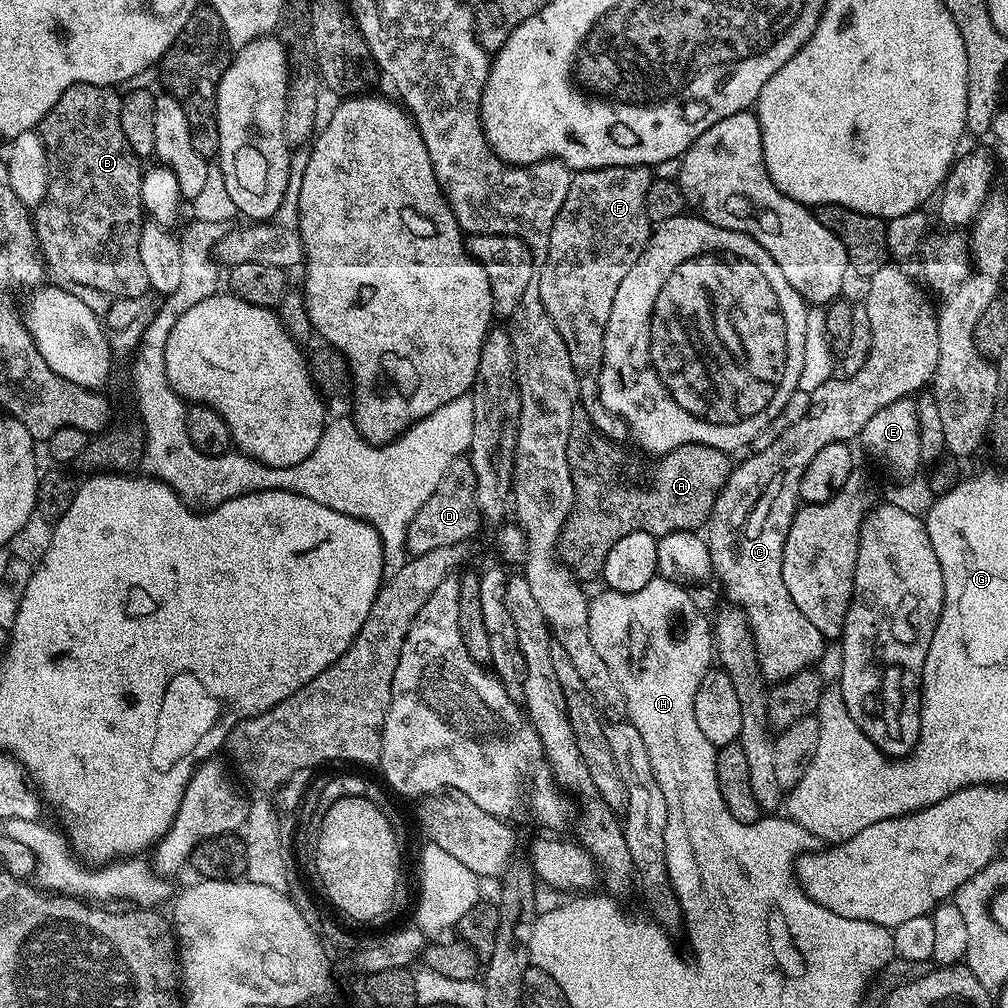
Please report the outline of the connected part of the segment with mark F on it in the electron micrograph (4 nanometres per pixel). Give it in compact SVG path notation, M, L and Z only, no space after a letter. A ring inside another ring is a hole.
M642 164L577 171L570 190L566 190L566 202L562 202L558 218L554 218L550 246L538 264L538 302L554 322L554 330L562 334L570 366L574 366L576 380L582 386L599 385L606 322L610 322L614 294L618 294L622 278L630 274L630 266L638 262L652 235L654 223L646 210L652 172L651 167Z

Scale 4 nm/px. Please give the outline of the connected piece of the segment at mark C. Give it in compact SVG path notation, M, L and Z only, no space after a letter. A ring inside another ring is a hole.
M803 433L788 434L788 440L779 440L780 448L766 446L766 450L752 452L744 464L744 468L737 467L734 475L728 480L720 492L720 499L714 502L714 510L710 521L712 536L710 547L712 549L712 571L720 572L721 584L728 588L728 594L733 605L742 606L748 627L751 628L752 637L759 657L760 673L769 681L775 682L785 676L798 674L802 668L811 668L816 659L824 652L826 641L817 634L814 626L792 604L792 599L782 582L782 550L784 549L784 533L790 530L792 513L801 503L800 481L796 479L796 472L804 472L804 456L812 455L808 443L804 441Z

